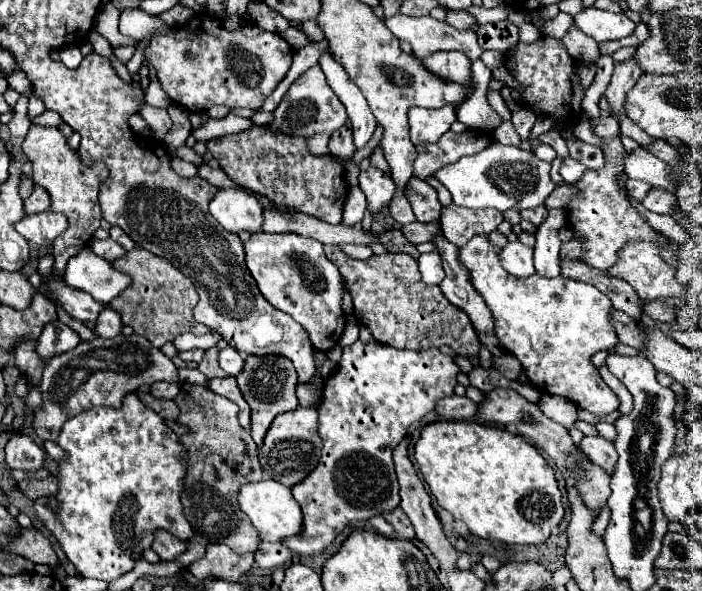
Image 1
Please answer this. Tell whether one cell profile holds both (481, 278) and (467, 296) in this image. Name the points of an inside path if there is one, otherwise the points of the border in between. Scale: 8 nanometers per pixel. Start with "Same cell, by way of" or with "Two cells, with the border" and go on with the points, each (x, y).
Two cells, with the border (460, 261), (466, 266), (467, 271), (470, 273), (473, 287), (476, 288), (479, 295), (482, 295), (490, 312)

